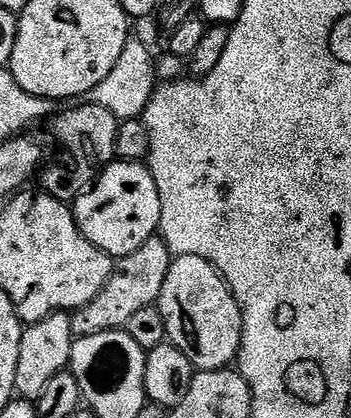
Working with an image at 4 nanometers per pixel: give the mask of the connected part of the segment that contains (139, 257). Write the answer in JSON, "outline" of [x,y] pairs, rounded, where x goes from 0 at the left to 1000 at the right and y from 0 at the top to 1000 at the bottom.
{"outline":[[[450,560],[422,569],[422,579],[399,589],[399,598],[376,598],[376,608],[345,615],[328,629],[325,651],[285,694],[285,703],[274,703],[274,713],[262,713],[262,722],[251,722],[236,737],[211,739],[199,756],[211,806],[333,794],[356,787],[359,773],[396,742],[442,734],[467,694],[467,665],[479,665],[487,629],[490,615],[479,589]]]}

